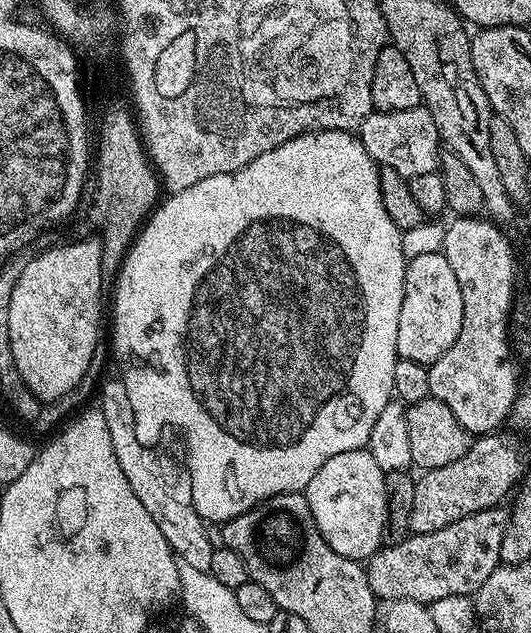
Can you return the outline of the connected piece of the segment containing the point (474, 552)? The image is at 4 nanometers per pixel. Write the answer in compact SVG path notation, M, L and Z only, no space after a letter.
M495 509L473 513L469 517L461 517L461 521L453 521L453 525L445 525L445 529L437 529L437 533L411 533L399 543L388 542L380 546L365 563L367 580L373 593L383 601L412 599L424 605L441 601L441 597L474 596L485 577L489 577L489 573L501 561L499 543L503 539L504 528L501 526L501 519L499 523L499 513Z

